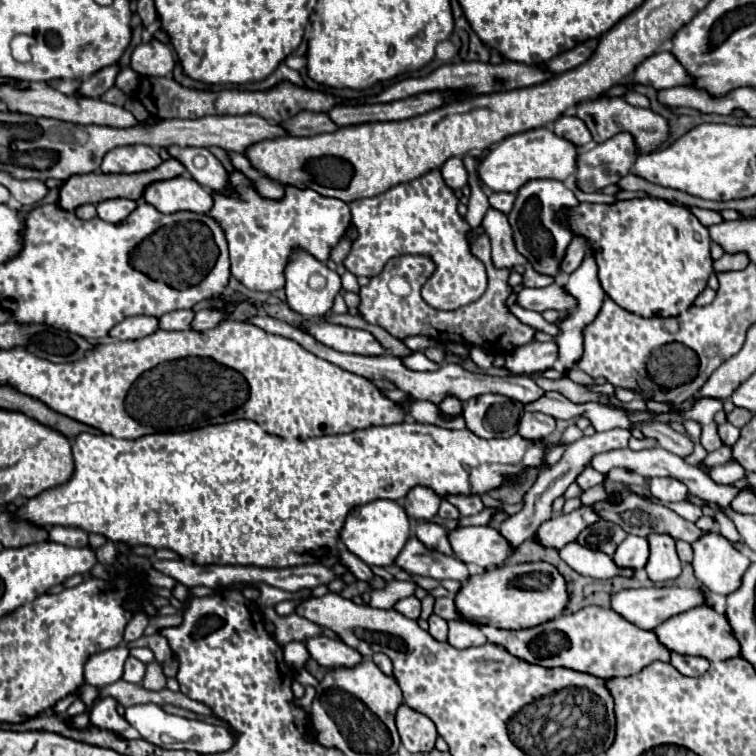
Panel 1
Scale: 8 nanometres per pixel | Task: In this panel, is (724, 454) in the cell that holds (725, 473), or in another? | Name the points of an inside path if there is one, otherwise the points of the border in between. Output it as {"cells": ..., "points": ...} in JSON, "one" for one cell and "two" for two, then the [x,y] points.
{"cells":"two","points":[[704,462],[707,466],[714,466],[717,464],[724,464],[732,460]]}

